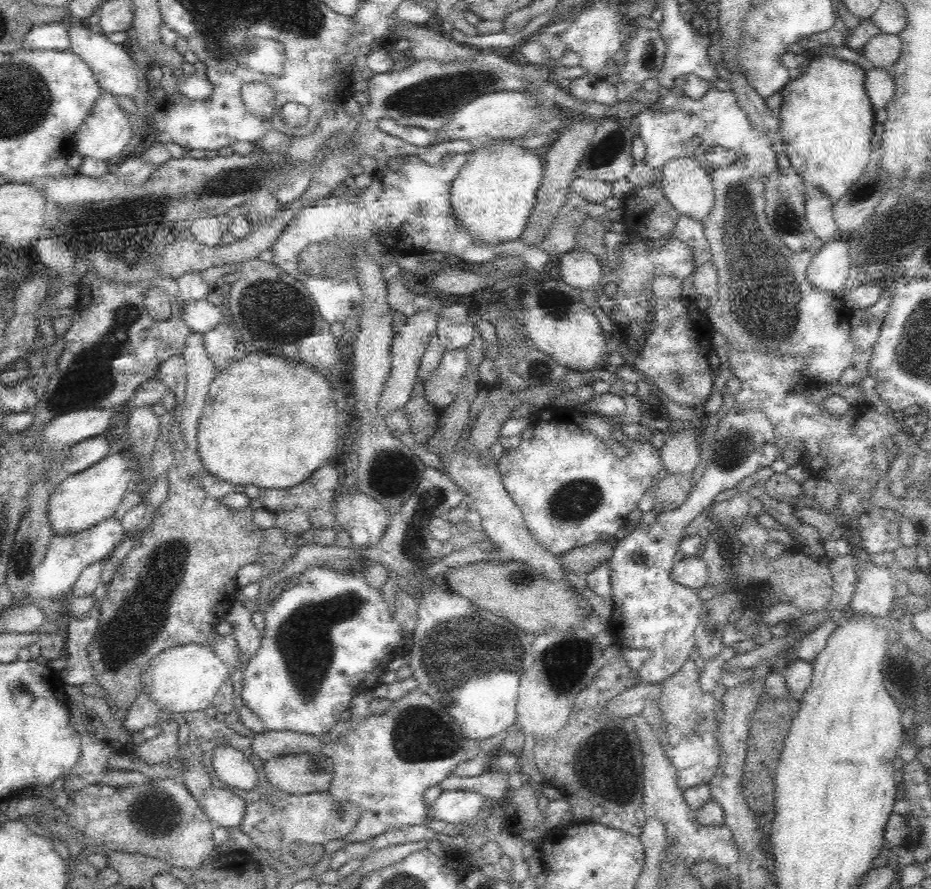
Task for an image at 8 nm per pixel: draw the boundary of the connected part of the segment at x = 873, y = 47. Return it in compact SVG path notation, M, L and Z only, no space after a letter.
M878 33L870 39L860 53L869 67L891 69L901 53L902 42L898 35Z

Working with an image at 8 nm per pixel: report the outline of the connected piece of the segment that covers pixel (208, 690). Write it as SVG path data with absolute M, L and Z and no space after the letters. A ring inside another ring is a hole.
M204 645L171 646L156 654L144 668L142 674L142 690L150 693L154 704L160 710L168 712L196 713L197 711L212 712L212 700L222 686L222 682L231 674L226 661L213 653Z

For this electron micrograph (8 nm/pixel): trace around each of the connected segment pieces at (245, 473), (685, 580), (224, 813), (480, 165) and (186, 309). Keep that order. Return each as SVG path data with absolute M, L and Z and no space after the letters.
M250 352L238 360L236 358L227 367L219 371L213 378L212 384L209 386L208 394L202 410L200 422L198 422L198 430L196 434L197 452L199 453L201 464L206 468L209 475L219 480L235 485L255 486L260 488L291 488L305 482L319 470L328 458L334 456L335 452L340 448L342 429L338 422L338 414L340 411L336 409L335 401L330 398L332 395L331 383L326 382L326 377L318 374L318 370L314 370L312 366L304 366L301 362L290 362L290 360L282 360L270 354L258 354L258 352Z
M700 555L684 557L682 560L674 563L670 577L678 585L700 592L707 584L708 567L706 567L706 563Z
M212 787L201 798L201 807L215 827L230 831L241 825L247 802L233 788Z
M492 140L478 148L468 154L453 180L450 204L474 240L496 246L522 234L542 180L543 165L540 156L526 150L521 140Z
M207 297L186 302L182 308L182 320L192 332L205 334L220 324L223 313L219 306L210 303Z

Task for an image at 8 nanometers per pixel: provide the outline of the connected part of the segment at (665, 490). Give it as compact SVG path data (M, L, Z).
M663 473L653 487L656 491L655 503L662 504L663 511L670 511L681 506L693 490L692 474L670 475Z

